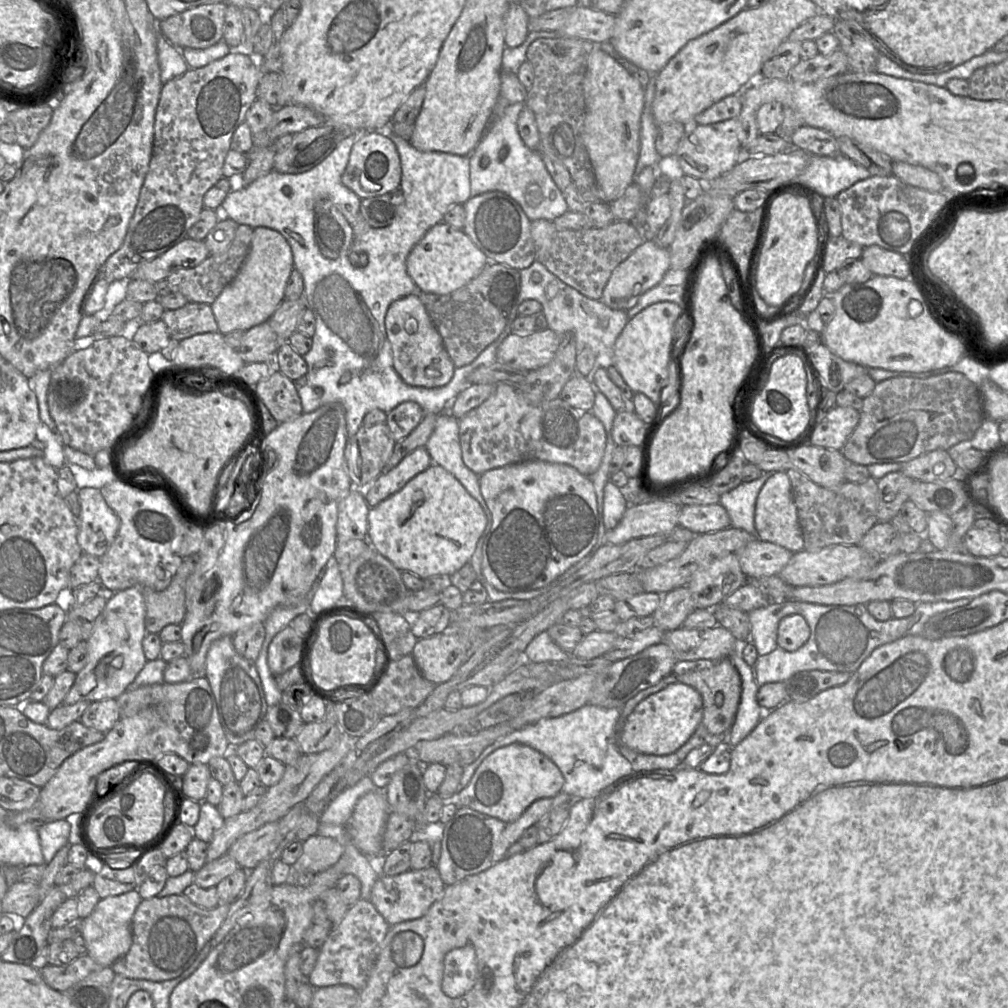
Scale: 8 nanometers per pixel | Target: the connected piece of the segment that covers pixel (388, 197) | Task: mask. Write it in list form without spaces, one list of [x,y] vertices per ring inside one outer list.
[[[399,188],[381,196],[361,199],[360,213],[370,227],[381,228],[397,220],[404,206],[405,198]]]

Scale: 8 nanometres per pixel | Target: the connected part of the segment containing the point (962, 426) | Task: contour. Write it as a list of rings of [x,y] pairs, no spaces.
[[[948,372],[945,374],[932,376],[925,379],[912,378],[912,377],[893,377],[886,379],[882,382],[876,383],[874,390],[870,395],[864,398],[863,406],[860,411],[860,421],[852,434],[848,437],[843,449],[841,450],[845,458],[849,462],[855,464],[861,464],[868,466],[870,464],[876,463],[906,463],[914,458],[921,456],[922,454],[937,450],[944,449],[947,450],[954,445],[970,440],[974,437],[976,431],[981,426],[985,415],[987,413],[986,403],[982,399],[979,392],[979,387],[970,381],[964,374],[959,372]]]

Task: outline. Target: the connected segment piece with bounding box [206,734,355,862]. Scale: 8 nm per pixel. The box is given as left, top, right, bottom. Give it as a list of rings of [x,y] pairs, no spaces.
[[[341,734],[338,741],[330,749],[319,753],[302,754],[294,764],[285,765],[286,769],[280,781],[267,788],[265,795],[256,806],[224,820],[222,828],[216,832],[208,843],[207,862],[216,860],[226,854],[232,844],[244,834],[254,831],[267,823],[278,821],[293,806],[303,802],[319,782],[345,757],[353,740],[355,739],[350,738],[347,734]]]

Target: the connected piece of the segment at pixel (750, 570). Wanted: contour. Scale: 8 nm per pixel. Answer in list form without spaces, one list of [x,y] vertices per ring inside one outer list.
[[[757,538],[735,554],[748,578],[760,578],[778,575],[794,553],[782,546]]]

